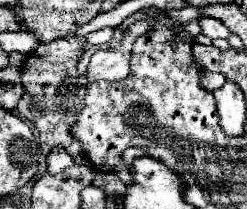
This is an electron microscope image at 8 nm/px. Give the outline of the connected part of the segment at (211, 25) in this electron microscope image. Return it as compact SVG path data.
M201 18L199 24L203 28L203 34L209 36L211 40L215 40L215 38L227 38L229 36L229 30L219 20L215 20L215 18Z

